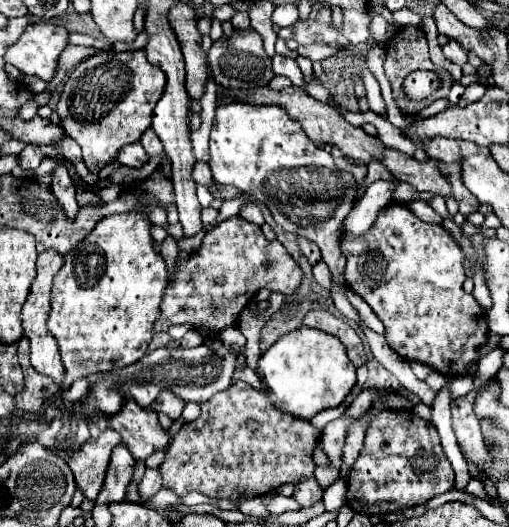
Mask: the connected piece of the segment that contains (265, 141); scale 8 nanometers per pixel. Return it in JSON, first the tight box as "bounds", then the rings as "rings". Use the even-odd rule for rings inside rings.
{"bounds":[209,103,435,405],"rings":[[[245,103],[219,105],[219,109],[215,111],[215,121],[211,129],[209,155],[211,155],[209,167],[217,183],[233,185],[247,195],[255,195],[257,201],[269,207],[277,225],[281,225],[285,231],[311,239],[319,245],[321,255],[335,281],[331,299],[339,309],[339,313],[361,327],[373,357],[385,369],[389,369],[407,391],[421,397],[425,405],[431,405],[435,391],[431,391],[429,385],[425,385],[425,381],[419,381],[415,377],[409,363],[401,361],[401,357],[397,357],[389,349],[387,341],[381,335],[373,333],[367,325],[361,323],[357,309],[347,301],[343,287],[339,287],[345,283],[343,281],[345,257],[339,249],[339,241],[341,241],[339,223],[343,221],[343,217],[349,215],[351,203],[355,197],[355,189],[351,189],[351,175],[339,171],[335,167],[331,153],[319,149],[303,133],[301,125],[289,119],[289,115],[277,105],[261,105],[261,107],[245,105]]]}

